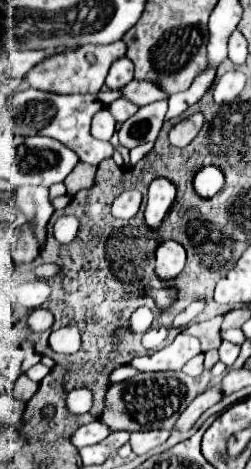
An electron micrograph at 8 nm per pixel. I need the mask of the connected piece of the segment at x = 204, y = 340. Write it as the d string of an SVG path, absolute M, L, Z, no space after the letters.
M218 315L213 320L191 324L184 331L200 340L202 351L205 353L219 348L222 341L219 331L223 320L224 315Z

